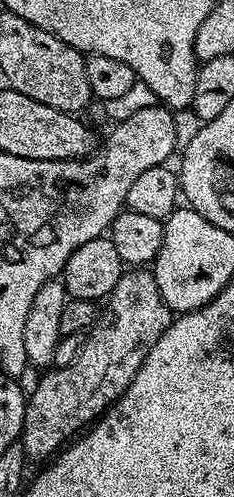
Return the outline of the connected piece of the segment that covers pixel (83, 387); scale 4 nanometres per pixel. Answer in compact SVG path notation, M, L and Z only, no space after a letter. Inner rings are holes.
M127 270L116 281L116 289L108 296L109 303L110 311L103 310L83 338L76 361L67 367L47 370L34 392L29 392L20 436L27 460L57 456L79 432L107 414L110 404L125 393L136 377L152 345L170 328L172 312L164 297L160 297L153 270Z

